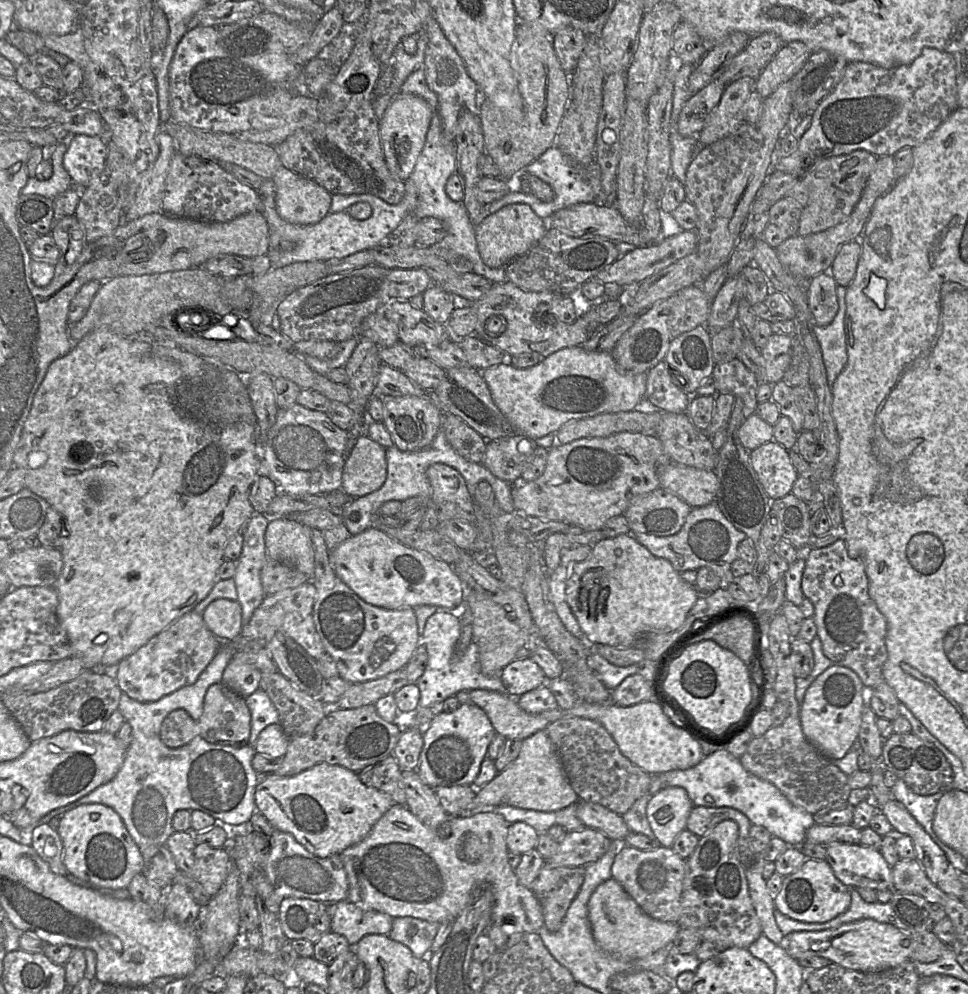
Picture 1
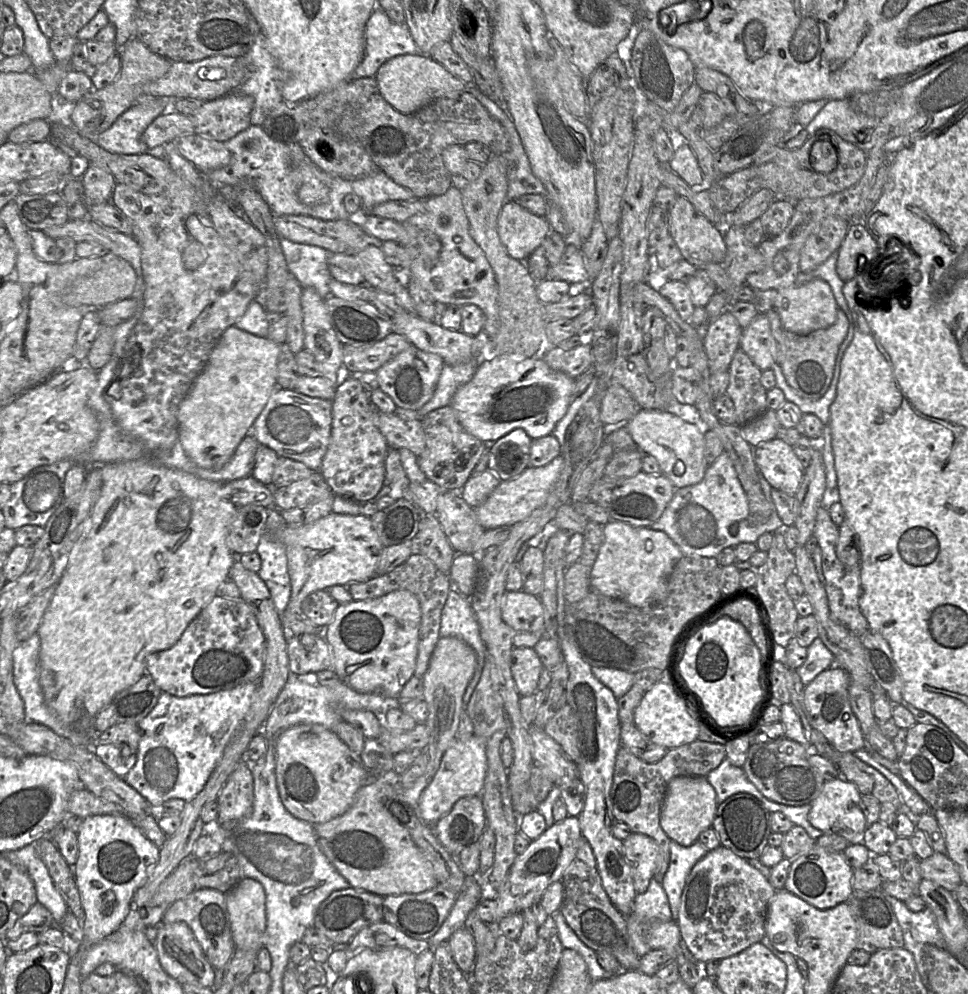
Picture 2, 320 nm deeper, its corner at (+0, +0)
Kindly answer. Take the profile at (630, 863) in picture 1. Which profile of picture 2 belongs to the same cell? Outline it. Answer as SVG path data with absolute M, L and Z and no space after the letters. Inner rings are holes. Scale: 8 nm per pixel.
M631 833L623 840L626 858L631 866L634 887L637 892L644 893L657 867L659 848L651 837L641 833Z

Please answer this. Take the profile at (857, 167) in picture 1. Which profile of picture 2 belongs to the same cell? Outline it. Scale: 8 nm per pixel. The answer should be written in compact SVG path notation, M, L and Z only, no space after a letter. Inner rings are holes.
M821 128L815 134L810 135L799 149L786 150L779 146L773 147L759 156L753 165L756 166L759 176L762 178L762 188L772 190L777 200L799 201L806 198L825 197L856 185L865 172L867 156L863 150L844 140L834 131ZM817 137L829 139L837 151L837 166L827 174L816 172L808 162L808 152L811 150Z

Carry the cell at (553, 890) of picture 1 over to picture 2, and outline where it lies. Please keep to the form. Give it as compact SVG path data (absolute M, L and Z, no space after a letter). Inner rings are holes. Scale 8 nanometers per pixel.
M584 838L579 845L574 860L566 869L561 881L564 888L564 897L559 911L579 939L596 952L605 951L612 954L623 970L638 970L640 957L634 951L632 940L628 934L627 917L613 905L603 888L593 850Z

